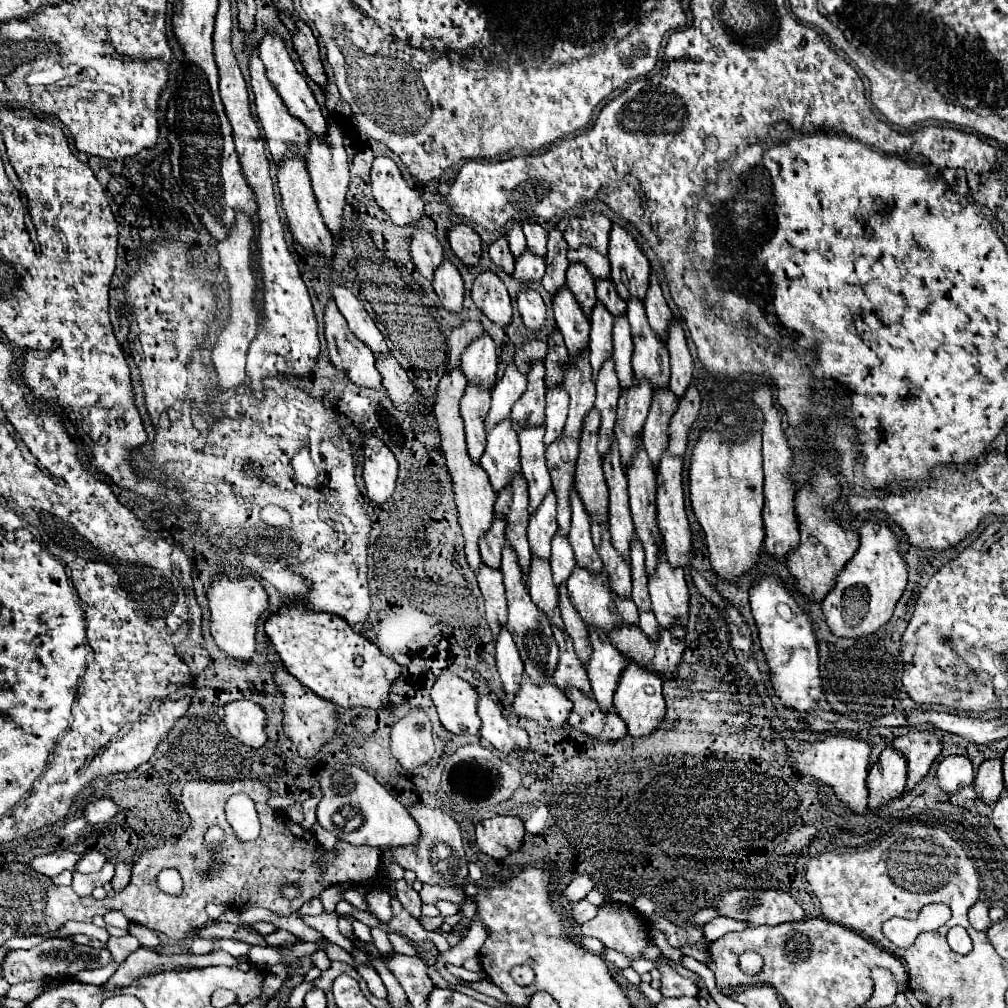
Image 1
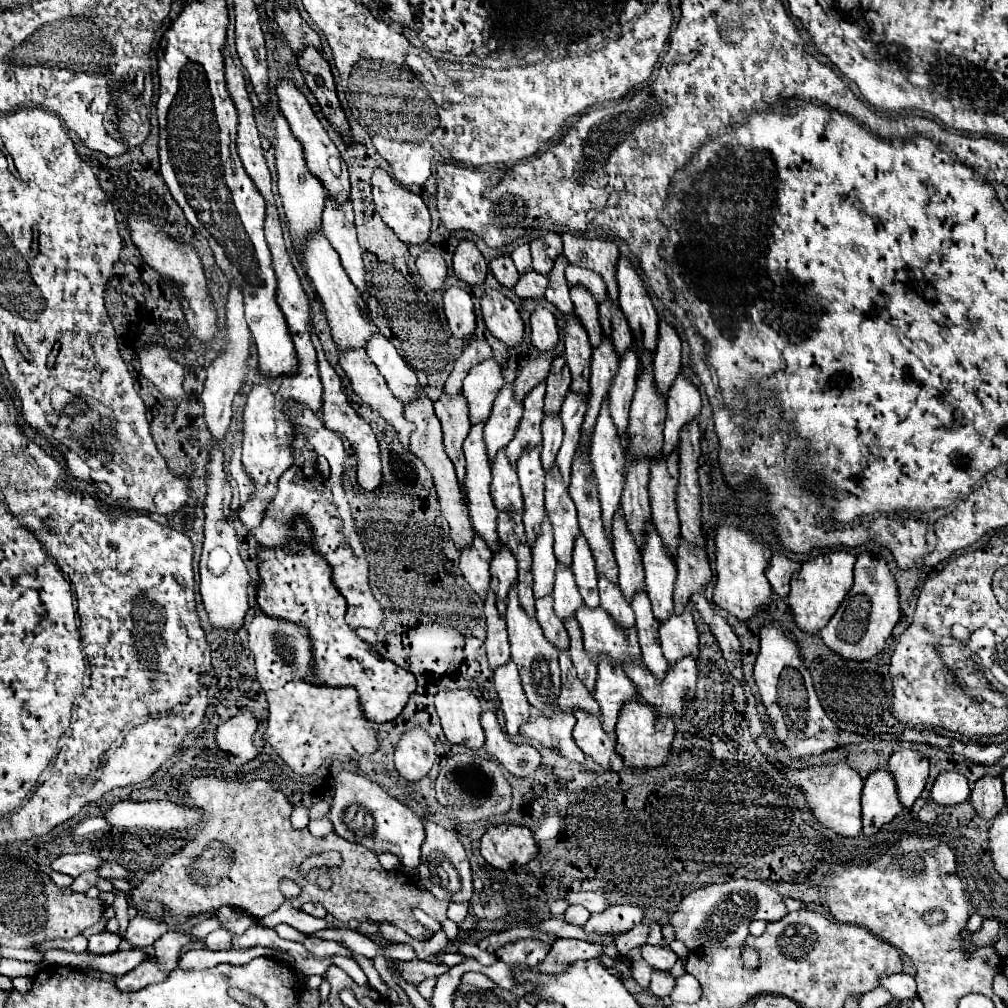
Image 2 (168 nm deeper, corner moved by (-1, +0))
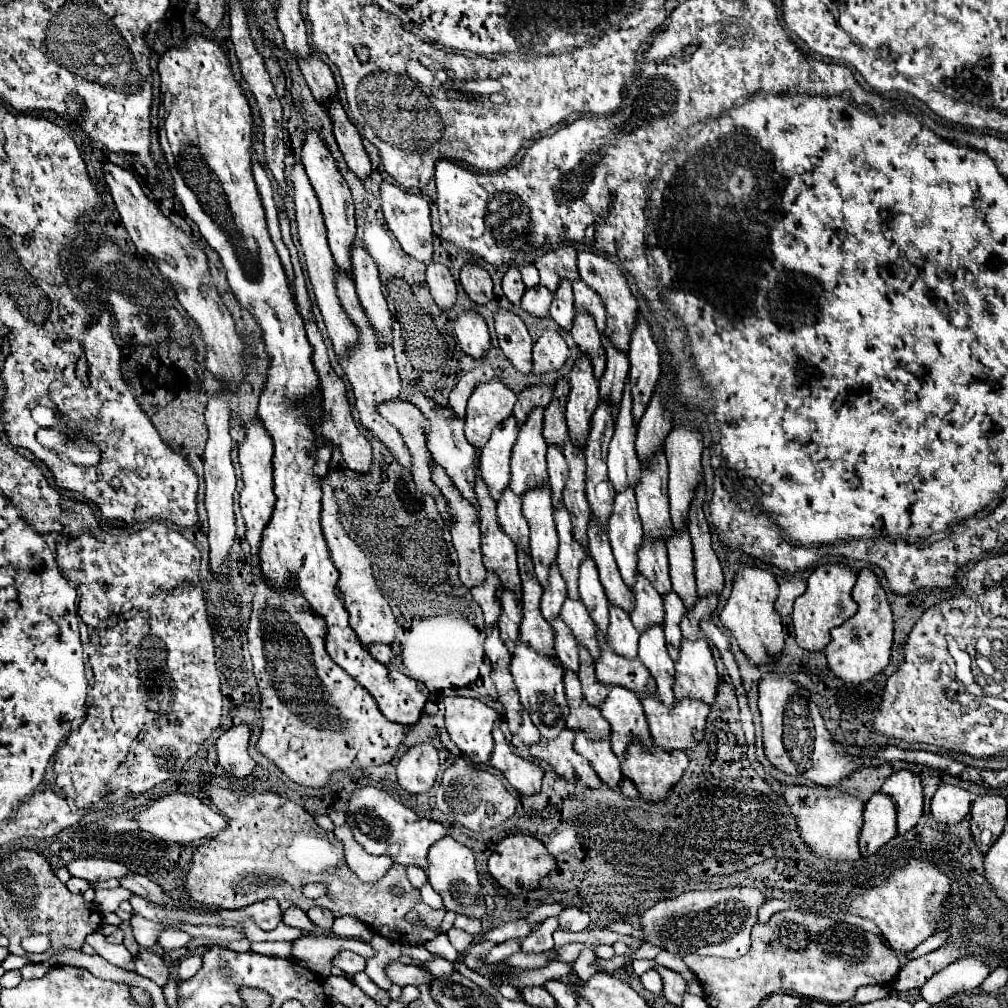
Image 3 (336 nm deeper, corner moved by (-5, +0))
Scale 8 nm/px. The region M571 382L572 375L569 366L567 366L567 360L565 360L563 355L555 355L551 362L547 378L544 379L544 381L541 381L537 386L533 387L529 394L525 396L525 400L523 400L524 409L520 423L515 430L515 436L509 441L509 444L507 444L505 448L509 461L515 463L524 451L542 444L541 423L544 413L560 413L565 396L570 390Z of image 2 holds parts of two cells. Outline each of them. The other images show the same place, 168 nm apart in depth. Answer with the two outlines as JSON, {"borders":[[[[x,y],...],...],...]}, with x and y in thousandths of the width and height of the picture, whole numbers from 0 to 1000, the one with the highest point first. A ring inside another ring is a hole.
{"borders":[[[[551,352],[543,372],[540,392],[540,410],[556,410],[560,396],[565,387],[567,372],[559,352]]],[[[537,378],[521,393],[516,420],[511,427],[511,433],[501,444],[505,457],[511,459],[520,447],[538,440],[537,420],[540,413],[541,390],[542,378]]]]}

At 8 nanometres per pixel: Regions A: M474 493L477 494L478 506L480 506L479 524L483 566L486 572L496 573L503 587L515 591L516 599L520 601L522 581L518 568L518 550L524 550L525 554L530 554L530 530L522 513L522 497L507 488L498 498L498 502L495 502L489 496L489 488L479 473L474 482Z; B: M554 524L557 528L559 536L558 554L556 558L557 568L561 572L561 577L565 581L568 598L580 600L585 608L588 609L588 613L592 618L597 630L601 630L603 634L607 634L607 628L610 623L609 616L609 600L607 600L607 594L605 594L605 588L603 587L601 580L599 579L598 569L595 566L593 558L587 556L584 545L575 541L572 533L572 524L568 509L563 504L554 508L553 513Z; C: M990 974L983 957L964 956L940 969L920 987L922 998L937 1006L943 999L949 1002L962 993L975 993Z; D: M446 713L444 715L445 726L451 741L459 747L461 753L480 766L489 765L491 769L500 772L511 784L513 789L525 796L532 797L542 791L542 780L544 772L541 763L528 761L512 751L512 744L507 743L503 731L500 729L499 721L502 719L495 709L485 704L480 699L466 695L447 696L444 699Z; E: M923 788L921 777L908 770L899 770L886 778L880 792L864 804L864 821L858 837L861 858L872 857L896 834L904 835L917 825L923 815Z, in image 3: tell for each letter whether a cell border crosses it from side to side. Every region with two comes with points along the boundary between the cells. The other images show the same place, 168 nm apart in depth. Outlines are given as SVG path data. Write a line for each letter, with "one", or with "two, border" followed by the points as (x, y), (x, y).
A: two, border (497, 502), (495, 506), (496, 520), (500, 528), (518, 549)
B: two, border (588, 557), (579, 565), (577, 589), (580, 599)
C: one
D: two, border (497, 723), (493, 726), (491, 732), (493, 747), (487, 762), (488, 764)
E: two, border (879, 792), (883, 792), (894, 803), (897, 833)

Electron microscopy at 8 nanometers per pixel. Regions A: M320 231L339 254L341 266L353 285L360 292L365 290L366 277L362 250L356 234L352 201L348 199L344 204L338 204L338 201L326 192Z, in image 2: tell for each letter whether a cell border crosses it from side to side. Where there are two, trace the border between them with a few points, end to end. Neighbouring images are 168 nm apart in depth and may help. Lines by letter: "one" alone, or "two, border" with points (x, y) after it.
A: one

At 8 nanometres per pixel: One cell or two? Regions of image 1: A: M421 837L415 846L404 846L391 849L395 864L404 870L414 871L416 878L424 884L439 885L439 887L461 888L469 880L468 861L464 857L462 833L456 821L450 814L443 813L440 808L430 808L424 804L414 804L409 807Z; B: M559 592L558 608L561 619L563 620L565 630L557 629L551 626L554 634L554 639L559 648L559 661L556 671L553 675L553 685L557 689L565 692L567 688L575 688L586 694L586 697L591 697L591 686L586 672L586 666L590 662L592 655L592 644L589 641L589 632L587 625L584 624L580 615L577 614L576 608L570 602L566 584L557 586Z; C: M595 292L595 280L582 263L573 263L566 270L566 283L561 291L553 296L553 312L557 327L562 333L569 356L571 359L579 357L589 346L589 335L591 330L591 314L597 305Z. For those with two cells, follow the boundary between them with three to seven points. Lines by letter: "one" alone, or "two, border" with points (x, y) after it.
A: one
B: two, border (565, 630), (571, 640), (575, 654), (585, 666)
C: two, border (565, 285), (583, 314), (589, 320)

